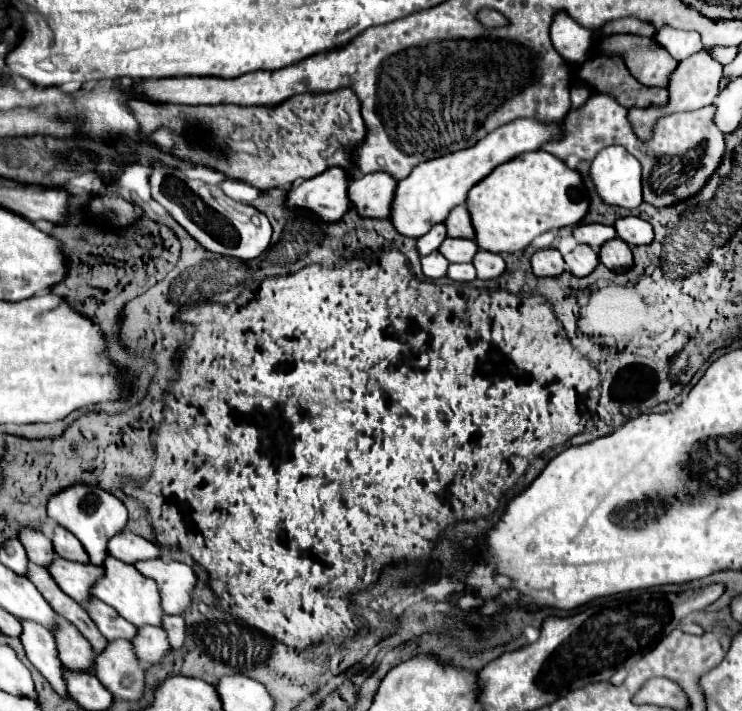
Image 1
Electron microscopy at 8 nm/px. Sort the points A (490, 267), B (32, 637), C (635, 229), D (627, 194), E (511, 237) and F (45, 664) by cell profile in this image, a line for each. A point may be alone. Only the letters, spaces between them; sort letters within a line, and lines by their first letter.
A
B F
C
D
E

